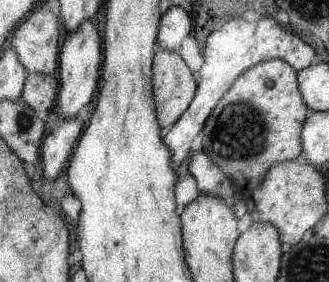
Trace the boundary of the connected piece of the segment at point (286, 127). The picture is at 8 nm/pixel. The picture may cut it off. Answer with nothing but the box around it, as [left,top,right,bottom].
[200,59,309,200]

